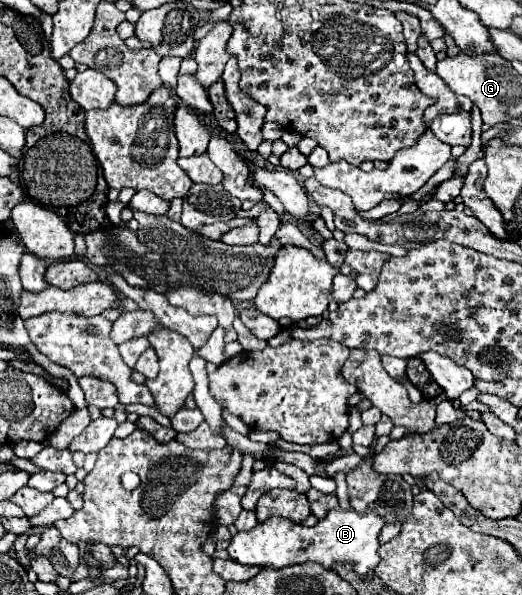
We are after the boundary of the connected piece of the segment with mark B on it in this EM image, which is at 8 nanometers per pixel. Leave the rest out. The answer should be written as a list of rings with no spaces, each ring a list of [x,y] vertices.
[[[332,508],[326,518],[318,520],[316,526],[306,528],[286,518],[268,518],[268,522],[258,522],[256,528],[248,532],[238,532],[232,536],[228,554],[232,560],[248,566],[270,566],[270,568],[284,568],[288,564],[302,564],[302,562],[318,562],[324,568],[332,568],[336,562],[352,562],[356,574],[368,576],[374,572],[376,564],[380,562],[378,546],[380,546],[380,530],[384,528],[384,518],[374,510],[356,512],[354,508]]]

